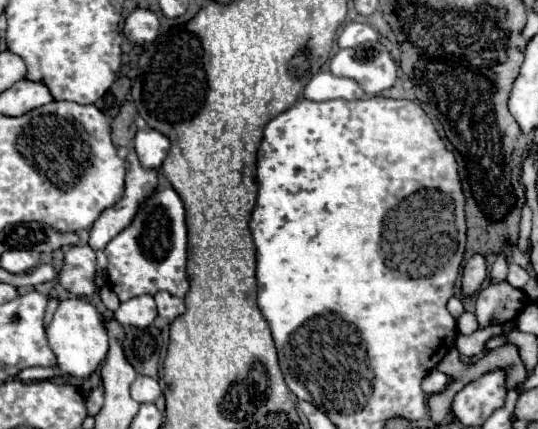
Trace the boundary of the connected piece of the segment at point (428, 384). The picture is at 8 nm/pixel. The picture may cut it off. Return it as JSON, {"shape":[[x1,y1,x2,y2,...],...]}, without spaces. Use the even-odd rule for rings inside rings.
{"shape":[[433,369,433,371,423,379,423,391,425,391,425,393,439,393,439,391,443,391,443,389,447,387,447,381,449,381,449,377,447,377,445,373]]}

